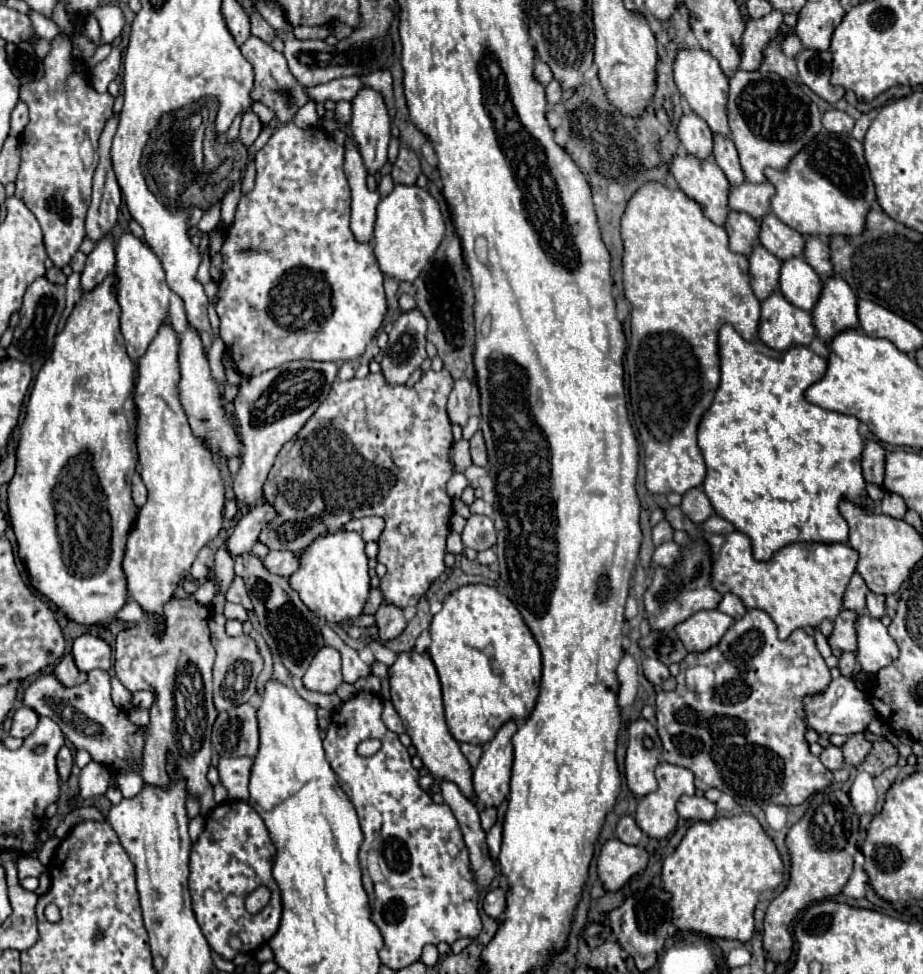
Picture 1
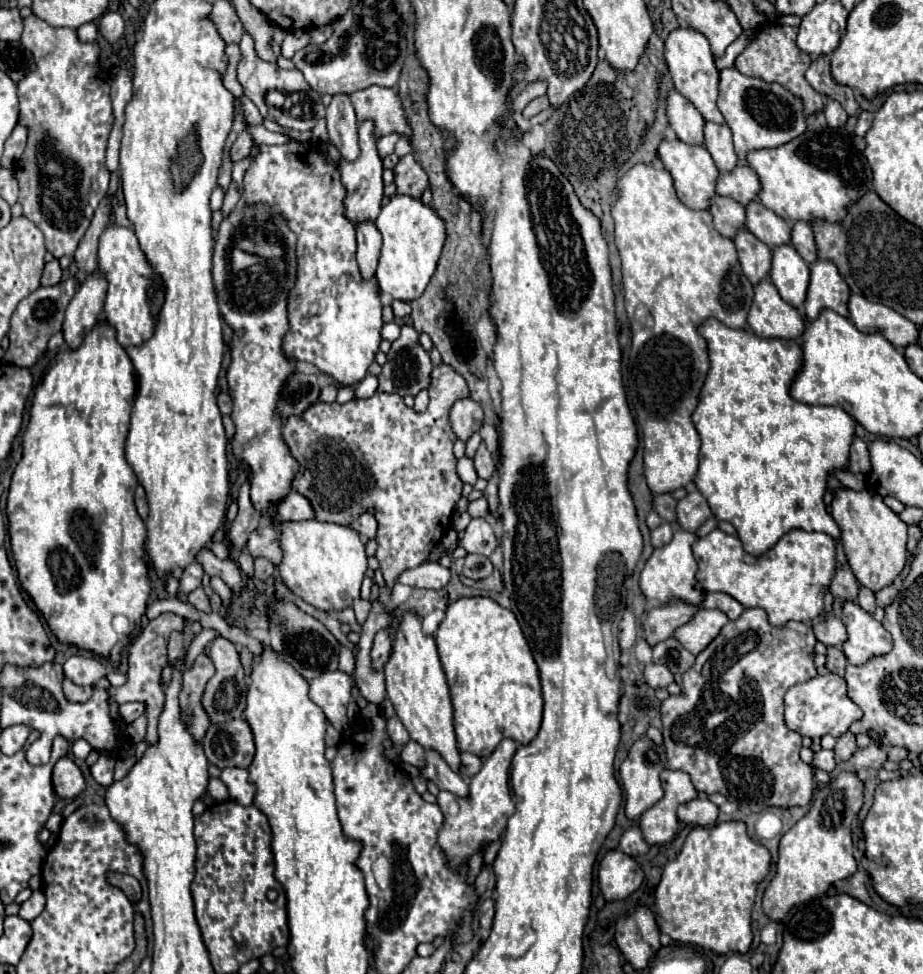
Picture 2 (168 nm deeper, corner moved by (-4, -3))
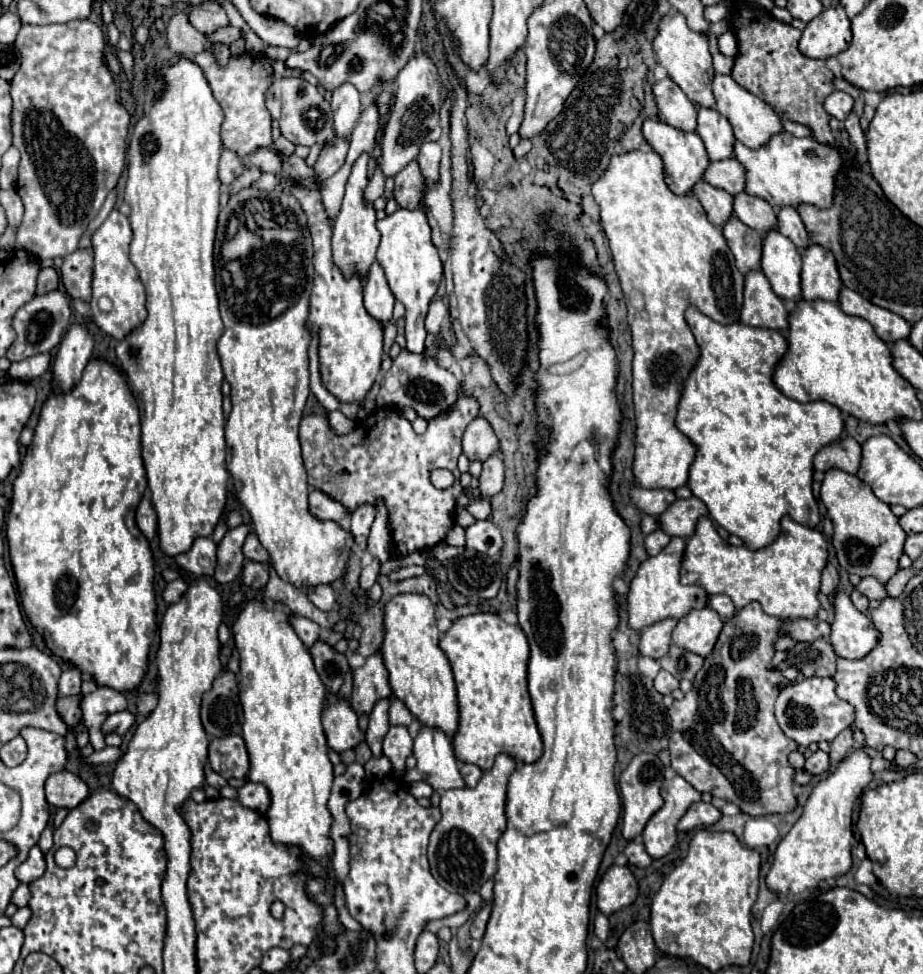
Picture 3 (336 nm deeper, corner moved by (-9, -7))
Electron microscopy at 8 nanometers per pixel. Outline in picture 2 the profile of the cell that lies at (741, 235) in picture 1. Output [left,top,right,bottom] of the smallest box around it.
[710,196,746,238]

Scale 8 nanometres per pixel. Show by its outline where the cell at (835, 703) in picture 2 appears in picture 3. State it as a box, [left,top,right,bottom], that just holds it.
[775,678,855,746]

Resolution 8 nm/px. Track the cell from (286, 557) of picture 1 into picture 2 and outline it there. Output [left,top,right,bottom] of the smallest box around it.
[254,558,276,580]

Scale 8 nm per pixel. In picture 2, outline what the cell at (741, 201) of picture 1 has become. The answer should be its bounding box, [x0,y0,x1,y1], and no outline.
[716,164,760,206]

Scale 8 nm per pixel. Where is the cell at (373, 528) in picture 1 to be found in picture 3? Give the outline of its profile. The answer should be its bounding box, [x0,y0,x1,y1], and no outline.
[351,504,375,536]

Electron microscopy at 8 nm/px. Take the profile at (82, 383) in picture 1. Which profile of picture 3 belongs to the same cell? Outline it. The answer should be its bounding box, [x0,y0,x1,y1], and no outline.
[7,360,157,692]

